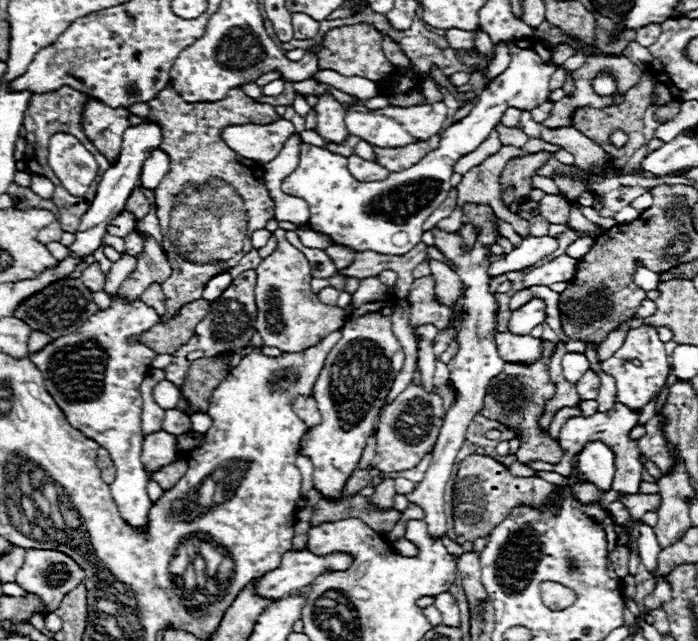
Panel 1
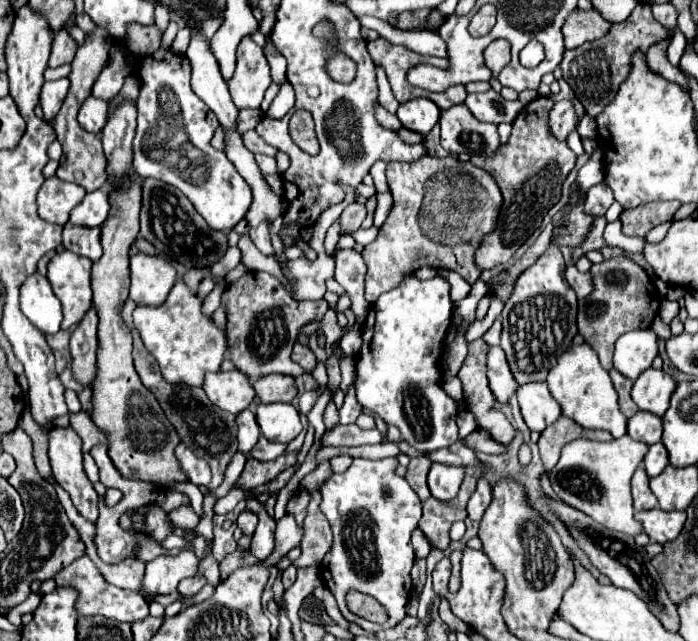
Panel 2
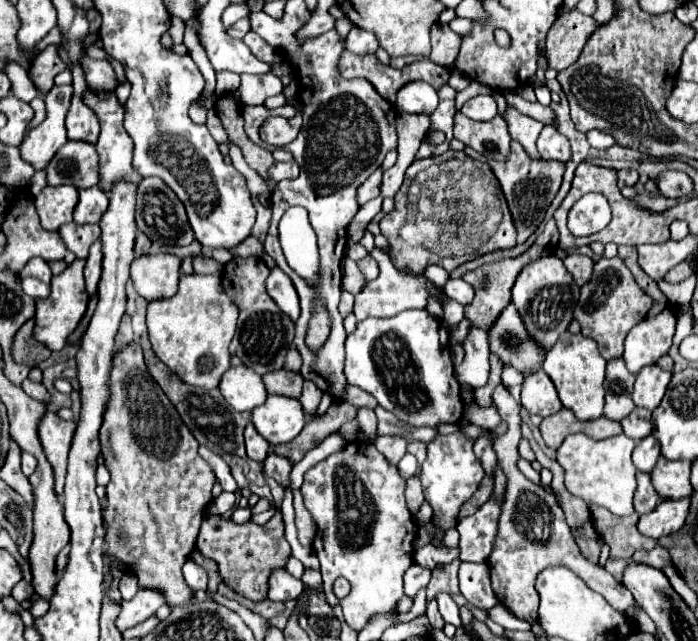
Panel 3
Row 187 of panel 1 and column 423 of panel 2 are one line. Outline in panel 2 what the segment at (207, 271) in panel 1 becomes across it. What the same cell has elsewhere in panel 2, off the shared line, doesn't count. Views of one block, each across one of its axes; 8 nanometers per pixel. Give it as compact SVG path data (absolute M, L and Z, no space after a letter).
M424 156L416 162L390 162L388 186L394 196L390 216L378 238L362 252L366 260L366 300L374 304L382 292L396 288L402 278L420 266L458 272L468 284L482 274L474 266L474 252L484 234L494 230L502 206L496 182L470 162Z

